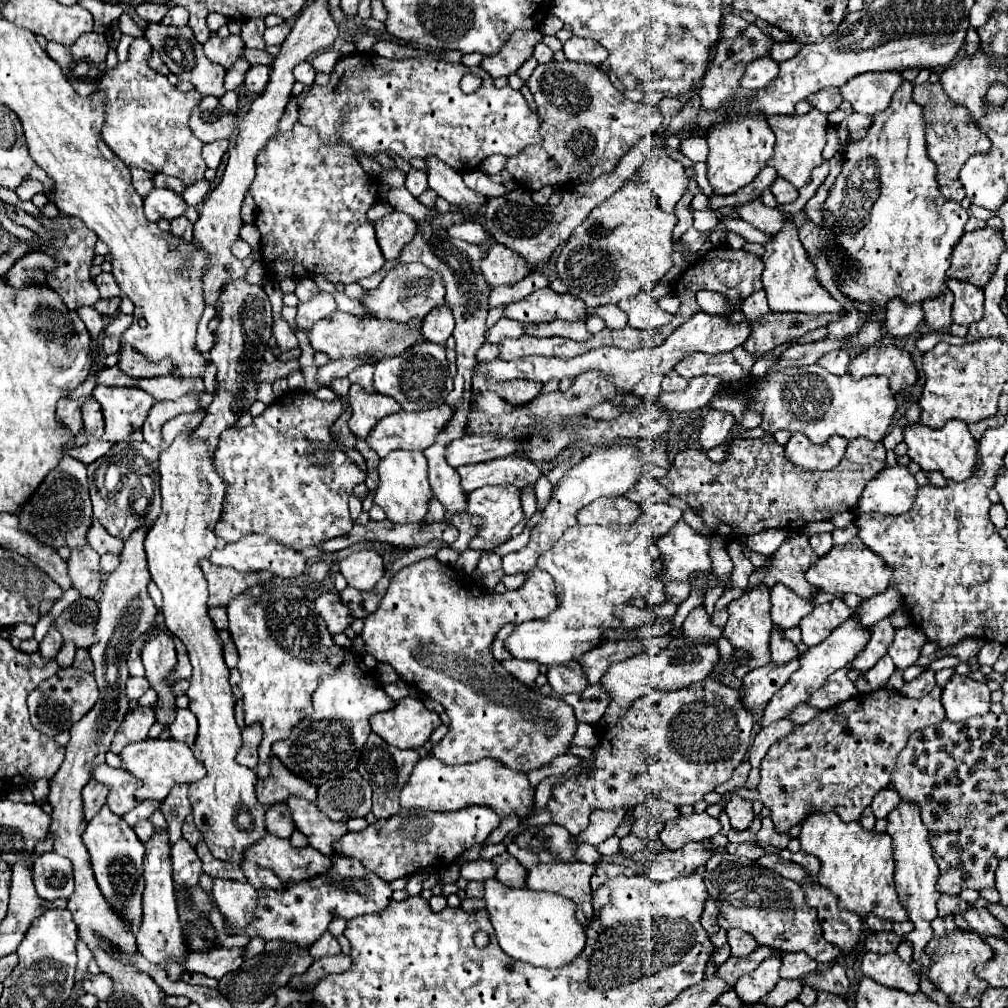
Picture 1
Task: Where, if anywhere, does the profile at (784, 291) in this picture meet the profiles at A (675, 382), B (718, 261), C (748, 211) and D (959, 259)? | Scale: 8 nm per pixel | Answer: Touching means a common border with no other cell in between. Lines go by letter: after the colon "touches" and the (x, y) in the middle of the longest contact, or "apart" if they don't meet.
A: apart
B: touches (762, 272)
C: touches (784, 225)
D: apart

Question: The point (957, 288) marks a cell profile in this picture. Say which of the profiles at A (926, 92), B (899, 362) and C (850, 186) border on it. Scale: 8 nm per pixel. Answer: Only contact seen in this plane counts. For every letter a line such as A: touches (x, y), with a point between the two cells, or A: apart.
A: apart
B: apart
C: touches (946, 285)

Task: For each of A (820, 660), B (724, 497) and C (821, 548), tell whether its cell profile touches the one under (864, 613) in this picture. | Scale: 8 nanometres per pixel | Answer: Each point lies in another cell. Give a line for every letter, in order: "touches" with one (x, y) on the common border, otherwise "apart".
A: touches (860, 621)
B: apart
C: apart

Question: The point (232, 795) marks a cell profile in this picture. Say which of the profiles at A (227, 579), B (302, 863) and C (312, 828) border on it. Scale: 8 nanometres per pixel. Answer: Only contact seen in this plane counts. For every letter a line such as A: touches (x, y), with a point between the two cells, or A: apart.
A: touches (206, 580)
B: touches (253, 844)
C: apart

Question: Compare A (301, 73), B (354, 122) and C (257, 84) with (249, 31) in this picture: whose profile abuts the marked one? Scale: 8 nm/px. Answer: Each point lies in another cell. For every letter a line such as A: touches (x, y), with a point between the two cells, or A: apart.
A: apart
B: apart
C: apart

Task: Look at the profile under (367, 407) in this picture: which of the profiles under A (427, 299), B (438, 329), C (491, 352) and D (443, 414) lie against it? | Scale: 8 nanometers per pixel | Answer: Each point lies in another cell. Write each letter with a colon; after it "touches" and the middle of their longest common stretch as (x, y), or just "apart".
A: apart
B: apart
C: apart
D: touches (381, 420)

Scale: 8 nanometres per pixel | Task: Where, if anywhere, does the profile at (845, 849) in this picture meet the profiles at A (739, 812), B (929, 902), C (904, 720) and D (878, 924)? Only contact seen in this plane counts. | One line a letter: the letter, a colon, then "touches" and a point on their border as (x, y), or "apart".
A: apart
B: touches (894, 875)
C: touches (832, 812)
D: touches (879, 917)

